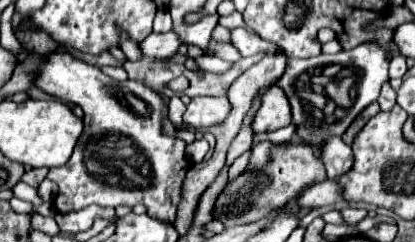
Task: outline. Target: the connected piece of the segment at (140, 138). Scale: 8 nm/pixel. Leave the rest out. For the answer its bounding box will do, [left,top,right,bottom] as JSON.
[37,52,191,224]

